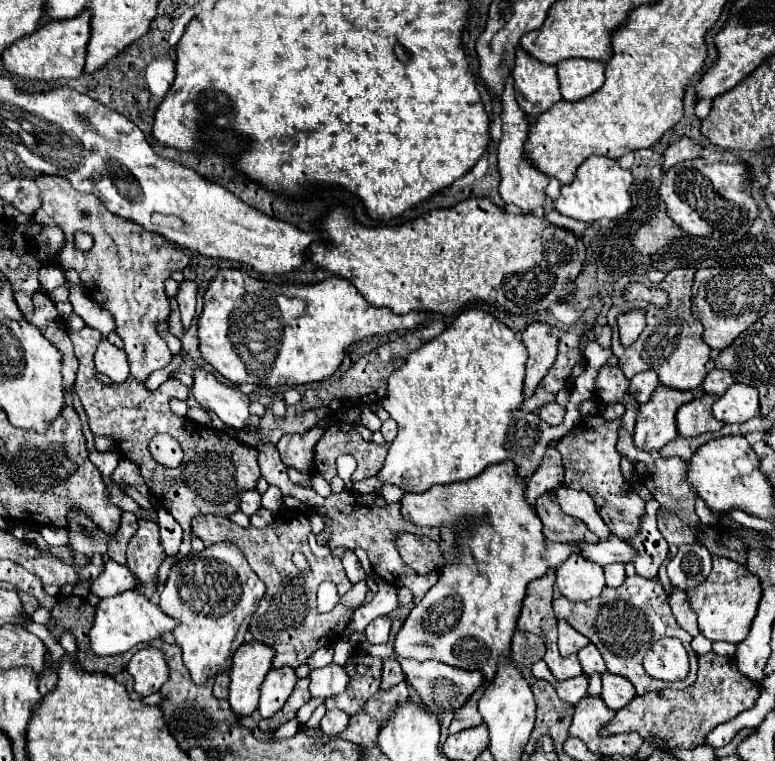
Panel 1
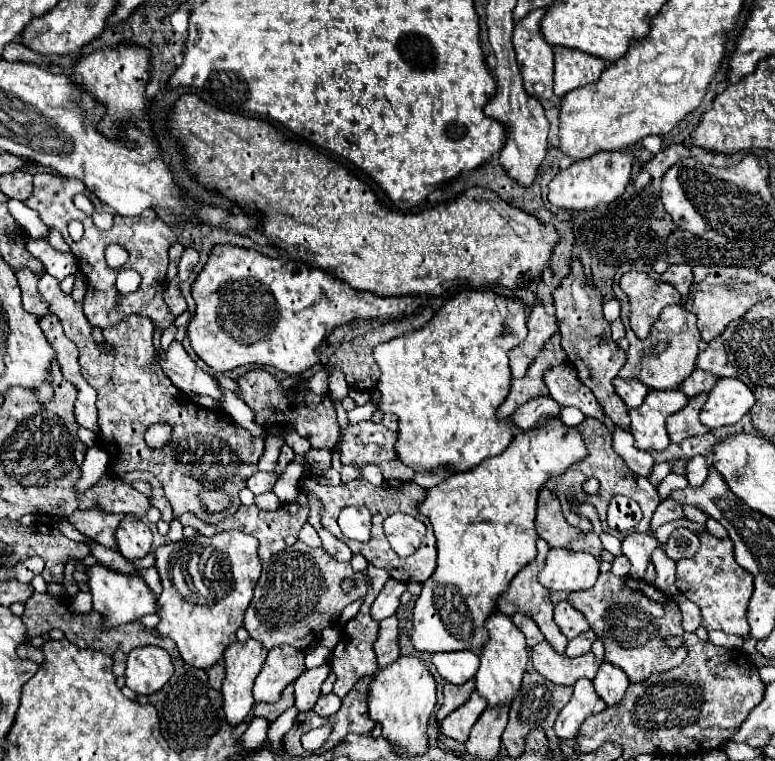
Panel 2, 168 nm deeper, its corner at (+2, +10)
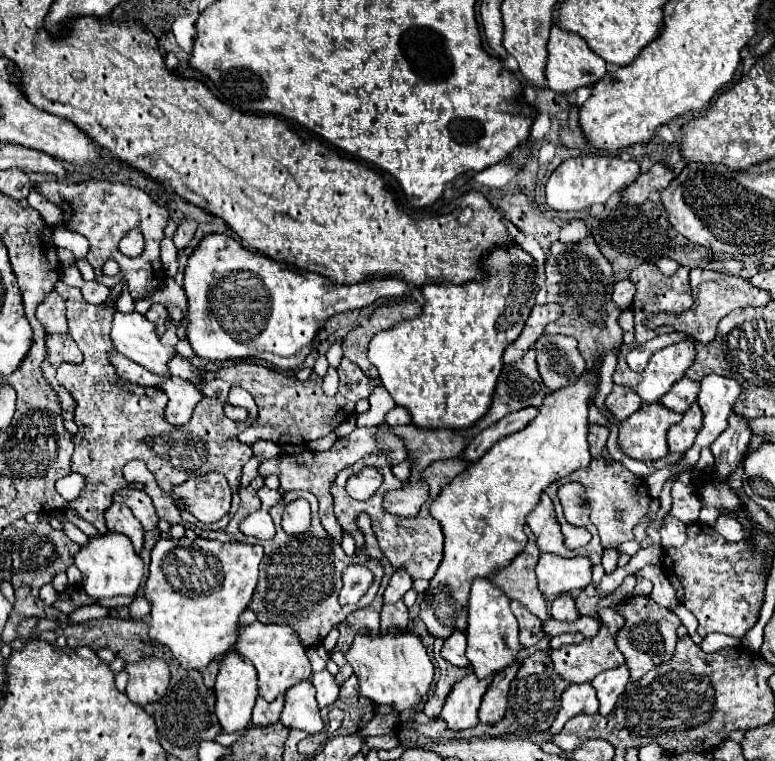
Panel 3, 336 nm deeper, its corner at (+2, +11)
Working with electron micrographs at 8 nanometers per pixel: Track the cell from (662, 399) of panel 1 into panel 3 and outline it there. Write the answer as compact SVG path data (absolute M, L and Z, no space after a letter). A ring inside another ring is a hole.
M661 402L643 404L633 416L619 424L619 448L635 460L659 460L669 452L665 438L669 426L681 418L679 412L667 410Z

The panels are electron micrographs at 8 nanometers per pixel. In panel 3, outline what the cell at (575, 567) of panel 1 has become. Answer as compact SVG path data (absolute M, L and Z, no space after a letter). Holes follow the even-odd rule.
M541 554L537 562L539 590L545 596L561 596L565 592L583 590L591 584L591 560L585 556L561 558L557 554Z

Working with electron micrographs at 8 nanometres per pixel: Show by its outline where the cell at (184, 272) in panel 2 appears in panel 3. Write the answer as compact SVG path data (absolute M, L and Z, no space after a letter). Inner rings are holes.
M185 218L181 224L179 224L179 228L177 228L177 234L173 236L173 242L175 242L175 246L179 248L179 250L183 250L183 248L187 248L187 244L193 240L193 236L195 236L195 230L197 230L197 222L195 220L189 220L189 218Z

